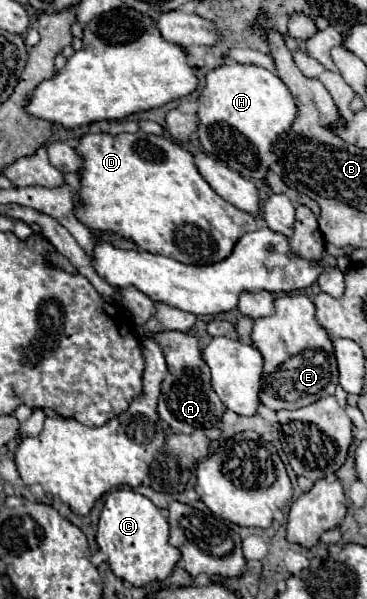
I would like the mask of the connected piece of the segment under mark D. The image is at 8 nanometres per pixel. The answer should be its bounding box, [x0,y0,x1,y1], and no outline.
[76,132,258,266]

